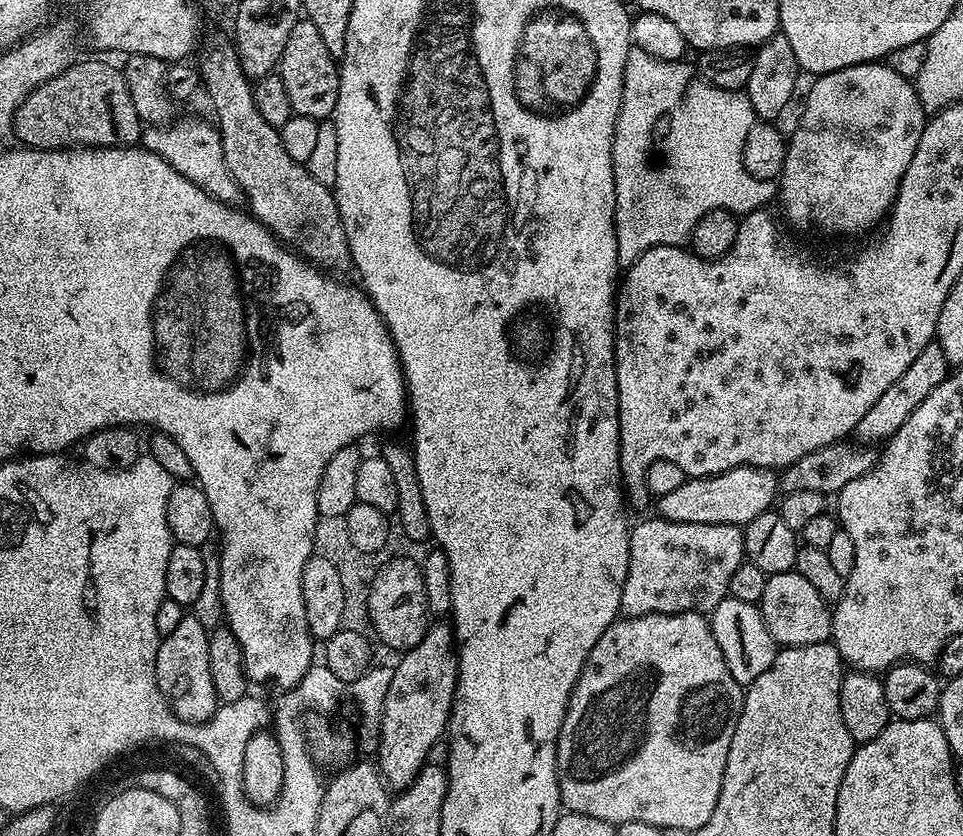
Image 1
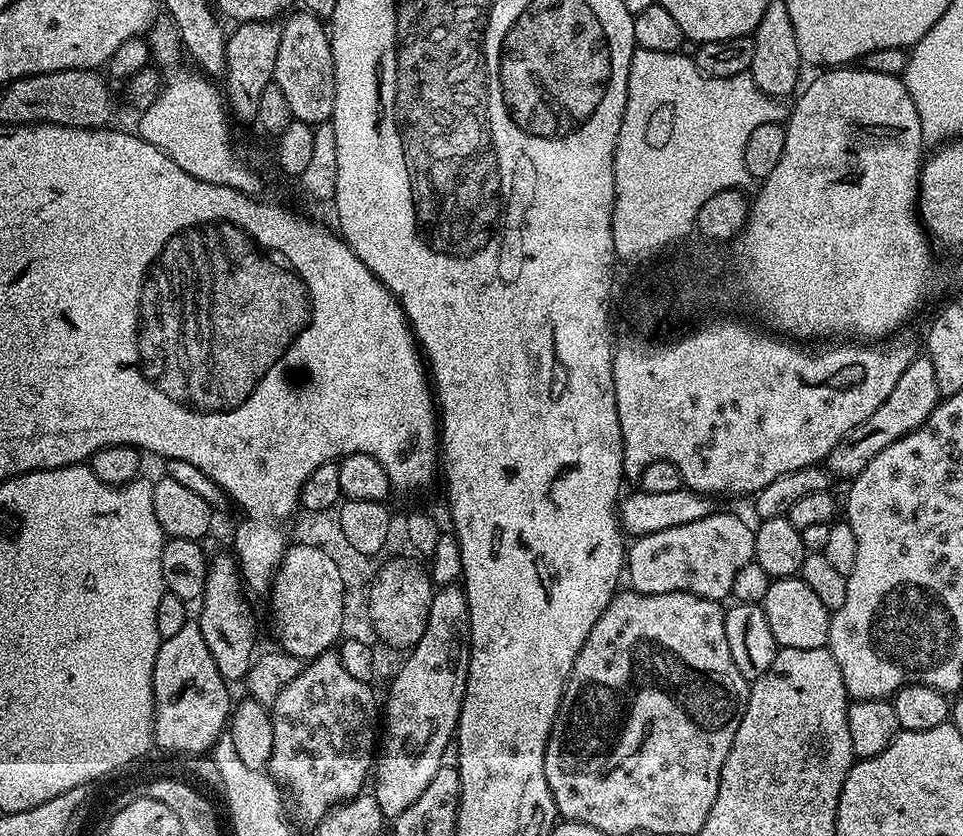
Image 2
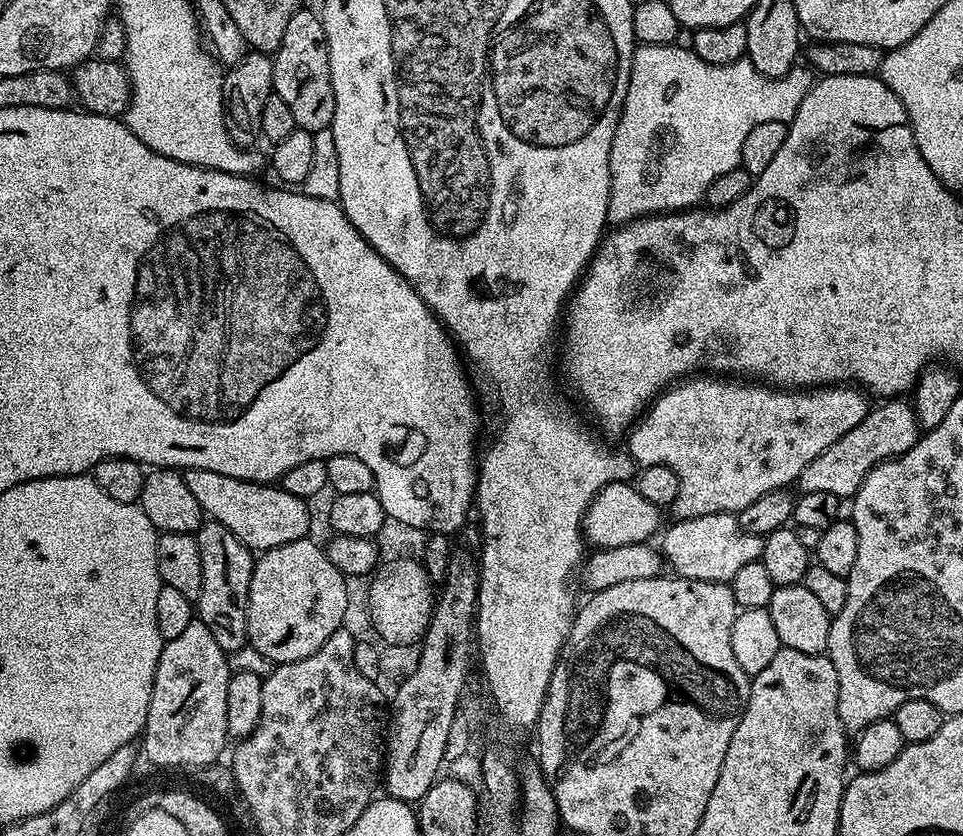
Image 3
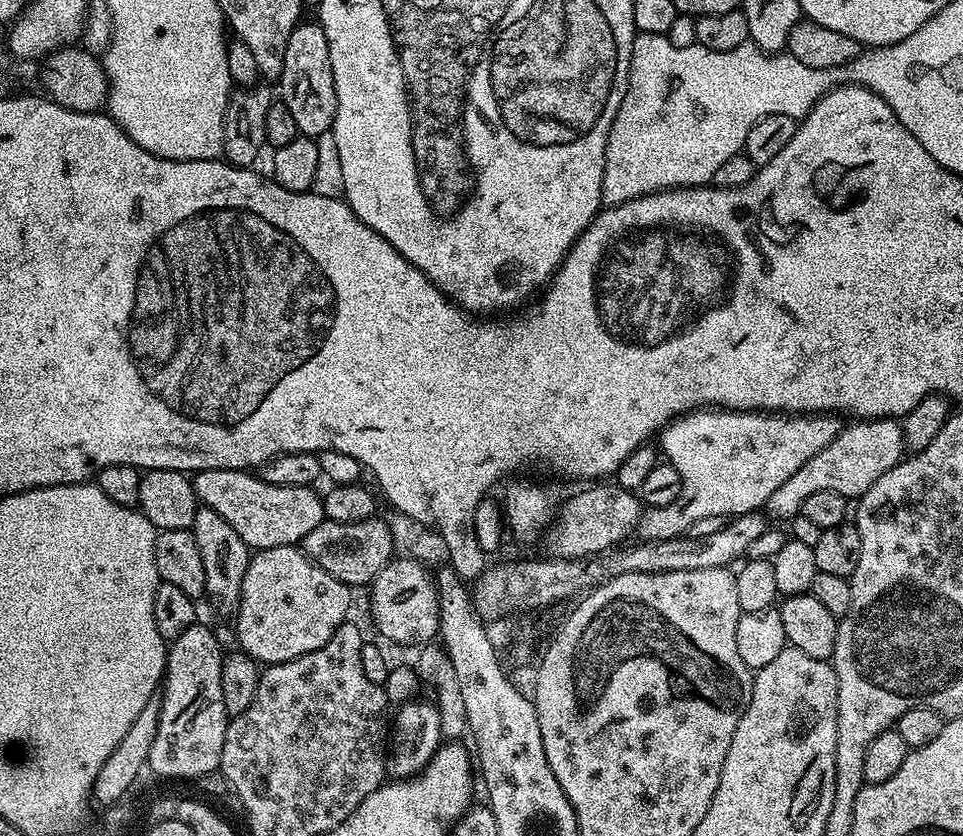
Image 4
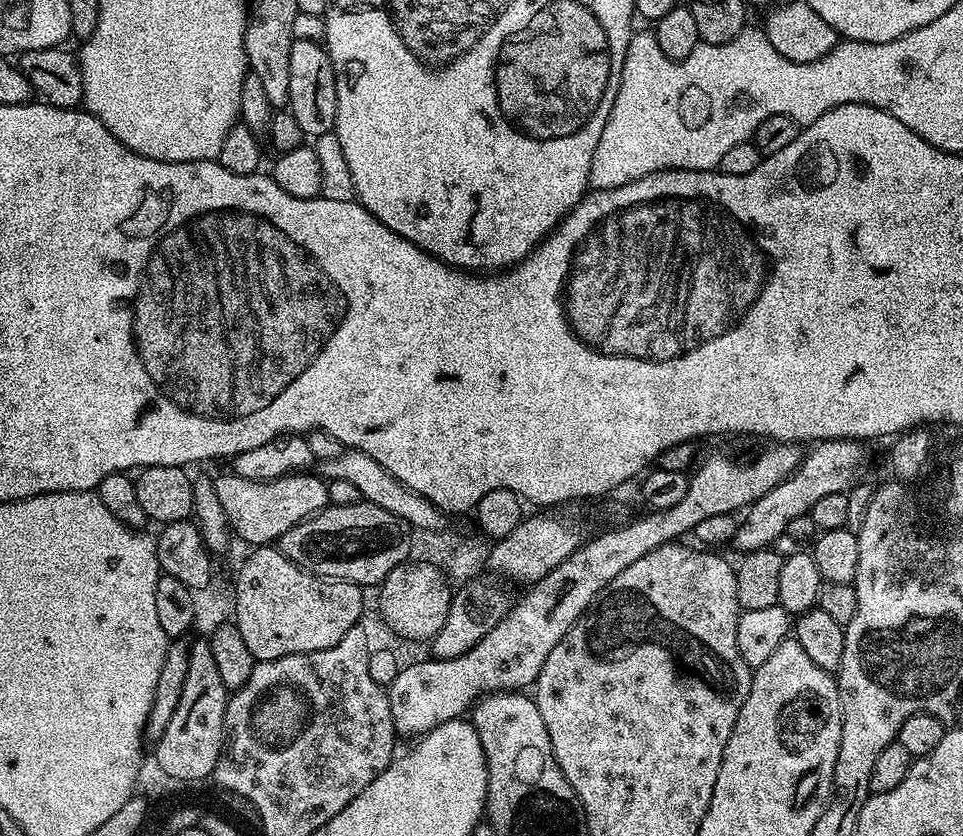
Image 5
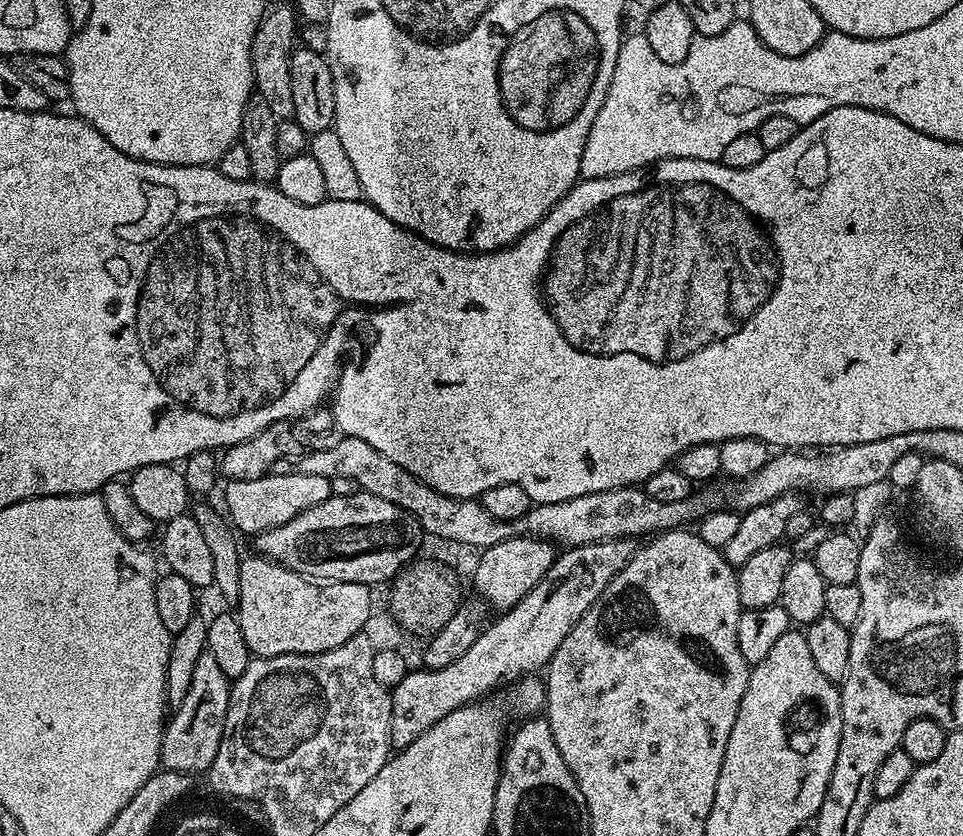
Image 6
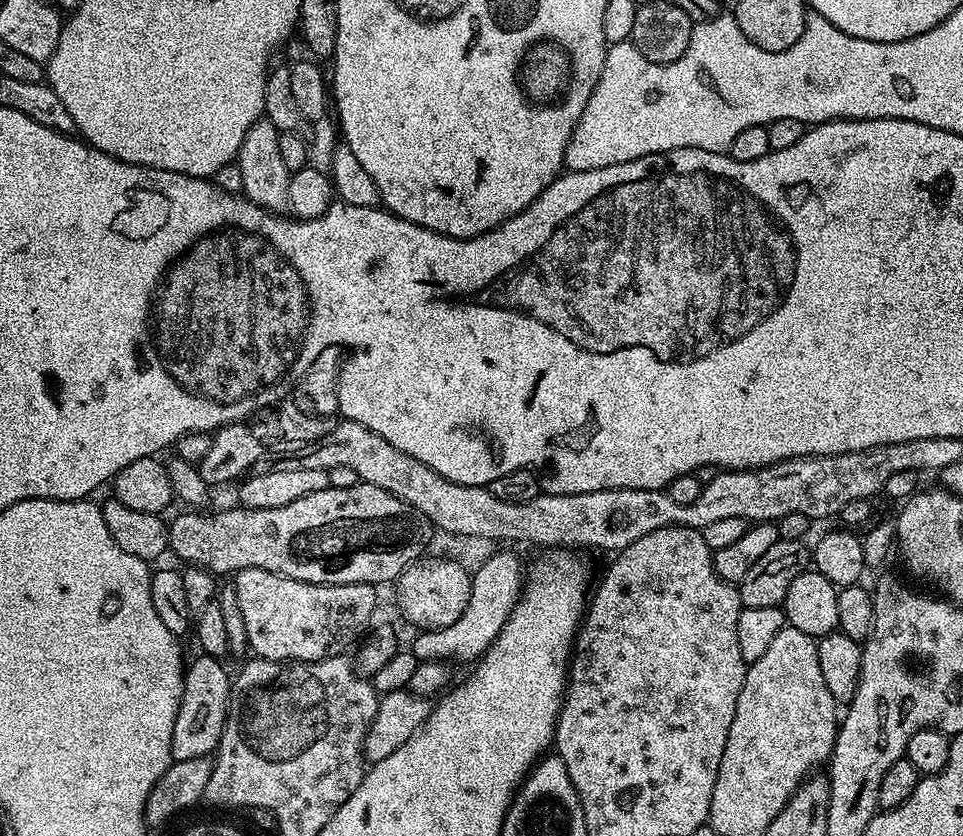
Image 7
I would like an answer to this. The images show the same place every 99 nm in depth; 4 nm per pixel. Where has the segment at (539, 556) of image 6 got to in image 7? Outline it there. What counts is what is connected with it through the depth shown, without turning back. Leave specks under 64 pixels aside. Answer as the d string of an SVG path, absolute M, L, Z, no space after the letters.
M496 552L493 556L486 557L481 562L480 569L472 572L472 593L470 602L466 602L462 618L445 628L421 631L420 637L410 644L410 650L415 654L417 661L479 661L485 650L494 642L494 638L498 638L502 626L506 626L514 606L520 601L525 579L525 569L520 569L520 560L514 553Z

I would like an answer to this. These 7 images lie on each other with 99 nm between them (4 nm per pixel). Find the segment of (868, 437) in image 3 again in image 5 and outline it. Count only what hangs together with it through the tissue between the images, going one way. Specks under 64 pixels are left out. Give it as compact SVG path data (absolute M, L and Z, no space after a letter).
M821 440L813 448L816 449L809 456L807 453L799 466L782 482L778 482L774 490L766 490L762 498L748 505L743 513L744 520L742 516L736 525L734 547L737 553L747 554L775 545L775 540L787 533L791 520L809 515L818 498L851 493L864 468L865 445L858 440Z

